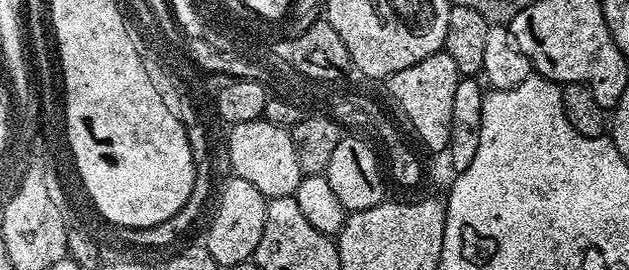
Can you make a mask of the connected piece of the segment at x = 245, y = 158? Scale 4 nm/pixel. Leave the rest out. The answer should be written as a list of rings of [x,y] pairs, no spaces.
[[[259,118],[257,120],[231,125],[228,131],[228,160],[232,163],[231,171],[241,176],[254,190],[261,192],[265,198],[274,196],[291,196],[300,185],[302,173],[298,166],[298,154],[294,154],[294,142],[291,131],[287,127],[274,124],[271,120]]]

